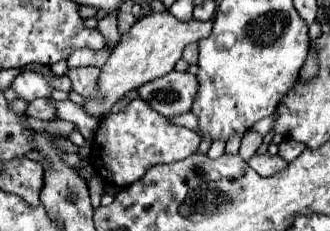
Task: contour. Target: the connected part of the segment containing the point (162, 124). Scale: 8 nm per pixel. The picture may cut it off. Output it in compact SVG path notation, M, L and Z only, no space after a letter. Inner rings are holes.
M136 98L124 110L100 120L100 128L92 142L90 164L106 184L126 188L140 180L146 170L156 164L188 158L196 152L198 144L200 136L194 130L170 124L162 114L156 114L156 110L148 106L148 102Z

